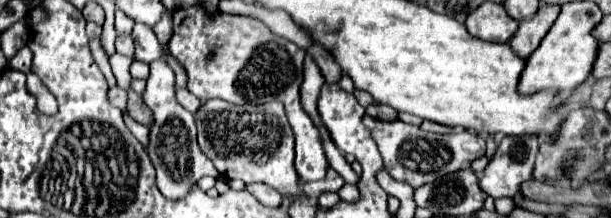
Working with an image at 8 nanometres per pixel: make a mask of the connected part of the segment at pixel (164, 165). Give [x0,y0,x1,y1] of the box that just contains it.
[143,61,219,199]

